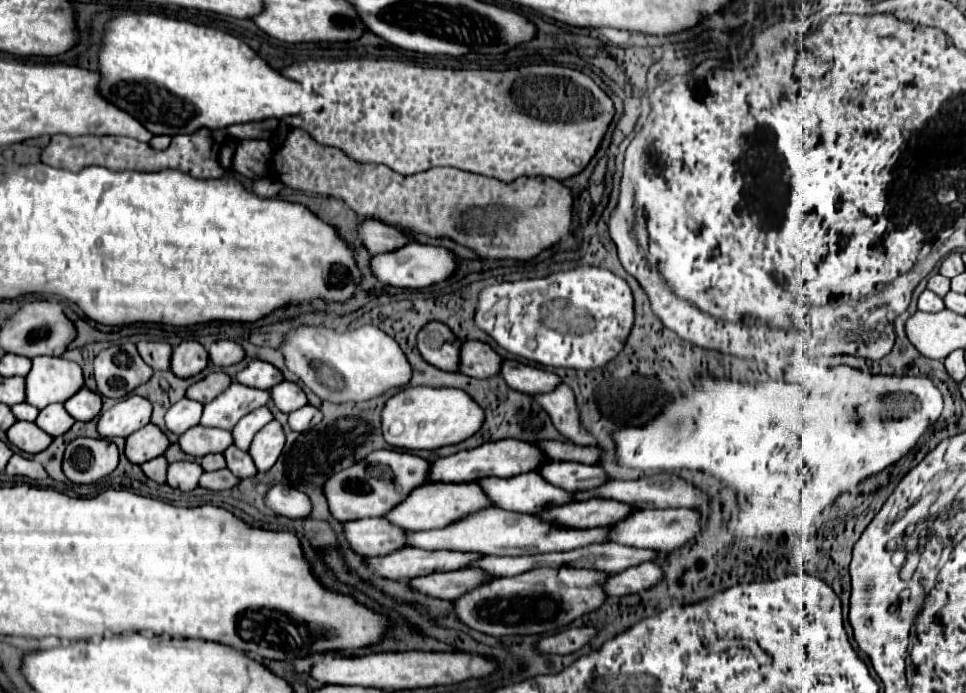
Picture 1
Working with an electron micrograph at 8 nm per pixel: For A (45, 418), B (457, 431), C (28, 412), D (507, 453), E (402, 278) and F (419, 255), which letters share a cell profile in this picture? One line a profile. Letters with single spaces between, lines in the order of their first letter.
A
B
C
D
E F

